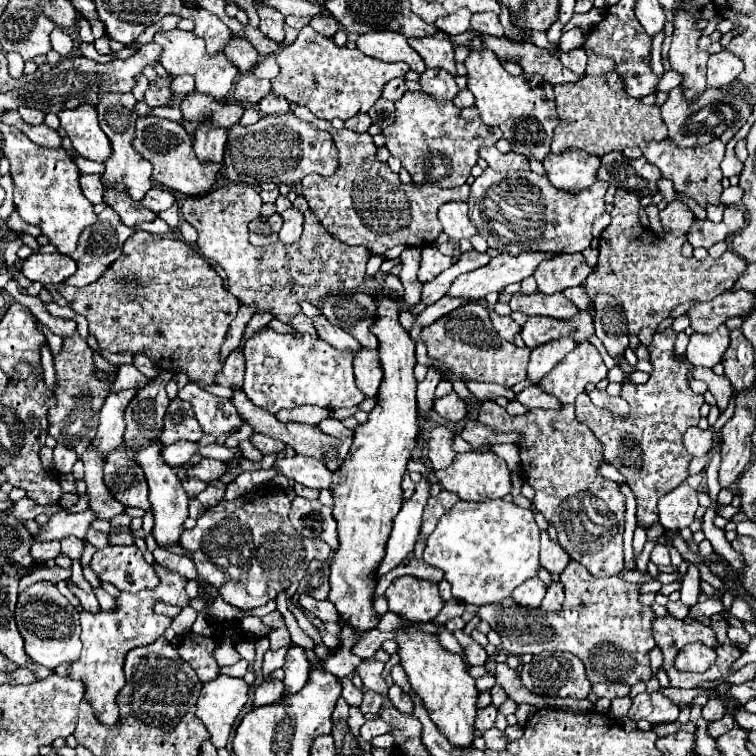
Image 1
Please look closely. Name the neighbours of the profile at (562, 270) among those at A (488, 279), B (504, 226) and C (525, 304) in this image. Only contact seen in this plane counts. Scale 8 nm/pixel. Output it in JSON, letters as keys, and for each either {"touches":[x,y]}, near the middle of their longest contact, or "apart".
{"A":{"touches":[541,262]},"B":{"touches":[568,252]},"C":{"touches":[548,293]}}

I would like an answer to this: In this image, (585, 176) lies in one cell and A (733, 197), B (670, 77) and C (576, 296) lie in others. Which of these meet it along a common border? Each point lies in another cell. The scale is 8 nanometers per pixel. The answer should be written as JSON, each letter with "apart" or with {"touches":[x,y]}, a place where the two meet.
{"A":"apart","B":"apart","C":"apart"}

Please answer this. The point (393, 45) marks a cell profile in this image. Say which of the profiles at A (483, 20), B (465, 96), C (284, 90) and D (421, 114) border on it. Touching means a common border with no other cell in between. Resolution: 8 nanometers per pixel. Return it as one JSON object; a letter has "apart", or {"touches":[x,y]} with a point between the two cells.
{"A":"apart","B":"apart","C":{"touches":[382,59]},"D":"apart"}

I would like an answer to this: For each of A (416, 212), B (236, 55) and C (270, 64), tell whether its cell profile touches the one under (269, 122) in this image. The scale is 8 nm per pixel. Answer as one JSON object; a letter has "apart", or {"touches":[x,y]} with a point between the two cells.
{"A":{"touches":[334,169]},"B":"apart","C":"apart"}

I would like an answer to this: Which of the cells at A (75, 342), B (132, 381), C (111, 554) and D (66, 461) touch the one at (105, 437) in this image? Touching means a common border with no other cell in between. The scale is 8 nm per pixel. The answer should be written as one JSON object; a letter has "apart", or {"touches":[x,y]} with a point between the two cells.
{"A":{"touches":[98,417]},"B":{"touches":[125,390]},"C":"apart","D":"apart"}

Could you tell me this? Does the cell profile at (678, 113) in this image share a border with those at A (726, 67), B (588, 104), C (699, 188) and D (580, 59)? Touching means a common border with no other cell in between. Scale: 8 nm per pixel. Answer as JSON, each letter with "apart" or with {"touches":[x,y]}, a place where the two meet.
{"A":{"touches":[718,87]},"B":{"touches":[663,122]},"C":{"touches":[698,145]},"D":"apart"}

